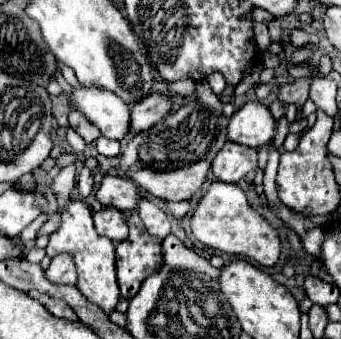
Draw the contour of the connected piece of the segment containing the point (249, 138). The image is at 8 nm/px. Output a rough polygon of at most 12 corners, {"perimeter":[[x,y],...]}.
{"perimeter":[[246,102],[230,116],[228,140],[252,148],[276,134],[268,106]]}

